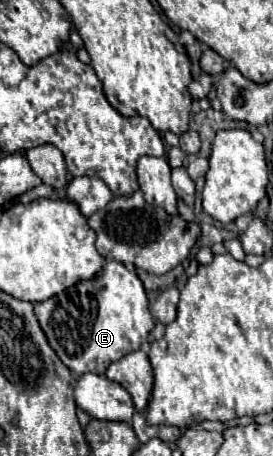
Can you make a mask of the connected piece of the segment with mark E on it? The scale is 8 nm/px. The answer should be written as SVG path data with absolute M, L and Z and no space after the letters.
M105 260L95 278L81 280L65 292L37 302L35 316L47 336L47 342L57 352L59 360L75 372L75 376L85 372L105 374L111 362L139 350L155 326L143 282L137 274L129 272L115 260Z

